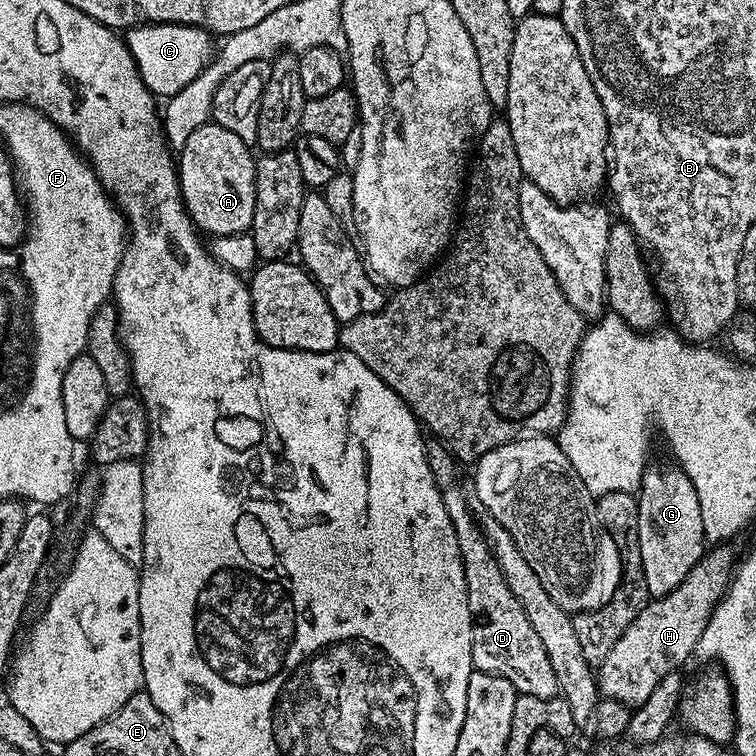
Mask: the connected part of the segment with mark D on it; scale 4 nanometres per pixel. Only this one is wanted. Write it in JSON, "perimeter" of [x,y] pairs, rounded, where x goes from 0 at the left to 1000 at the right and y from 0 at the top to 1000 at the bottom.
{"perimeter":[[[599,643],[586,647],[586,652],[590,680],[595,680],[595,690],[601,690],[601,706],[606,706],[606,728],[611,733],[616,759],[628,888],[669,897],[690,921],[728,923],[737,919],[728,870],[722,870],[722,860],[717,860],[717,849],[713,848],[712,839],[706,839],[706,828],[701,828],[701,817],[696,817],[696,810],[690,807],[685,791],[680,791],[675,775],[669,775],[669,765],[664,765],[664,754],[651,737],[646,713],[635,702],[631,684],[624,684],[624,672],[619,668],[612,648],[608,643]]]}

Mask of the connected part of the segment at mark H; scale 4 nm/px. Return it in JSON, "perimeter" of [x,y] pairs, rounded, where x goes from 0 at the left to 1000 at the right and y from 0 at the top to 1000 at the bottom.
{"perimeter":[[[947,722],[943,728],[933,729],[930,738],[907,759],[907,765],[880,788],[870,788],[858,792],[856,802],[828,828],[828,839],[817,844],[817,849],[802,865],[802,876],[791,881],[791,903],[795,922],[816,926],[832,934],[844,934],[860,923],[860,917],[865,914],[865,907],[881,897],[881,892],[896,888],[910,872],[917,872],[923,849],[929,844],[929,833],[934,831],[934,823],[942,816],[942,810],[947,806],[947,798],[958,790],[963,782],[963,774],[968,771],[971,761],[971,741],[968,746],[968,730],[963,722]]]}

